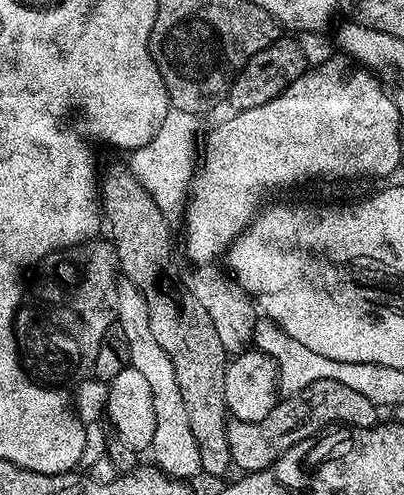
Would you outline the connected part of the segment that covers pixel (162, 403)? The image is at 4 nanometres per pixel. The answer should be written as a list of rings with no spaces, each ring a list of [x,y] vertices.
[[[120,279],[116,282],[116,321],[126,331],[126,339],[130,347],[128,364],[134,371],[140,372],[147,379],[154,398],[154,443],[150,450],[151,460],[157,468],[171,477],[192,479],[201,476],[198,459],[198,443],[194,439],[194,431],[190,431],[190,419],[186,415],[186,403],[182,403],[182,391],[178,388],[178,375],[174,375],[174,363],[170,363],[170,355],[166,355],[158,339],[154,339],[154,331],[150,331],[150,311],[146,311],[146,299],[142,299],[142,291],[134,287],[134,283]]]

